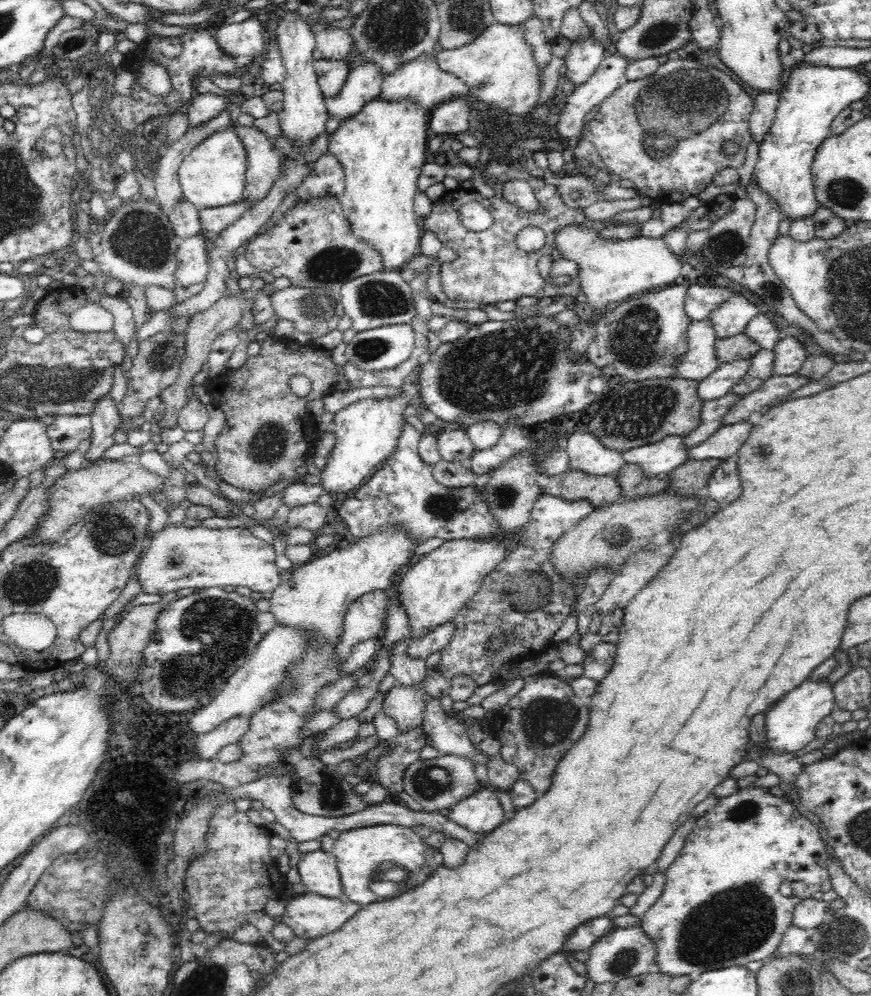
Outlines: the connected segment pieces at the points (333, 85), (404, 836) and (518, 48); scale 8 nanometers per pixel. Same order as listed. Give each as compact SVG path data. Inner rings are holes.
M322 58L315 60L313 65L324 98L336 96L350 74L350 60L326 60Z
M395 824L365 826L342 831L334 840L331 854L337 859L344 898L361 907L376 901L378 896L370 892L370 884L377 877L400 884L408 880L408 888L418 886L426 878L420 876L420 869L424 866L428 848L423 840L424 838L411 828Z
M492 23L476 40L452 50L438 50L438 65L462 79L470 94L484 102L490 110L502 110L504 114L529 115L540 98L541 72L534 61L532 46L525 40L525 25L508 26Z

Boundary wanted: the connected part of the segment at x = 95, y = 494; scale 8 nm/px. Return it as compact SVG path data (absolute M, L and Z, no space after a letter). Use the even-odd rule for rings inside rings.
M97 458L88 468L69 469L54 480L48 490L48 504L44 514L40 516L35 527L27 532L33 544L54 544L72 525L82 521L94 508L100 504L110 504L118 500L135 500L136 496L152 496L156 490L162 492L168 477L158 477L137 462L136 458L122 458L112 461Z

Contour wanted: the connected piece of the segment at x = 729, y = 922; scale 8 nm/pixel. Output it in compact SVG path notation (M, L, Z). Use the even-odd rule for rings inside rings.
M746 787L739 789L732 795L721 798L718 803L708 809L703 816L697 817L696 824L679 856L666 870L666 884L662 894L641 918L639 926L648 938L653 940L656 947L656 964L660 973L670 976L692 976L702 974L705 970L722 969L729 966L745 966L754 960L764 961L772 958L777 950L786 929L792 925L795 906L802 900L812 896L813 892L820 890L820 884L829 879L828 862L829 854L826 852L827 845L823 842L818 831L818 824L812 815L804 812L801 808L792 805L790 801L770 794L766 789Z

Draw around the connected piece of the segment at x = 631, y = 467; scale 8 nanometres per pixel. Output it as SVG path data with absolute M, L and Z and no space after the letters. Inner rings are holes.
M626 463L620 470L614 472L618 485L620 485L620 495L628 499L636 495L656 495L668 486L668 476L656 478L648 477L642 473L642 467L638 464Z

